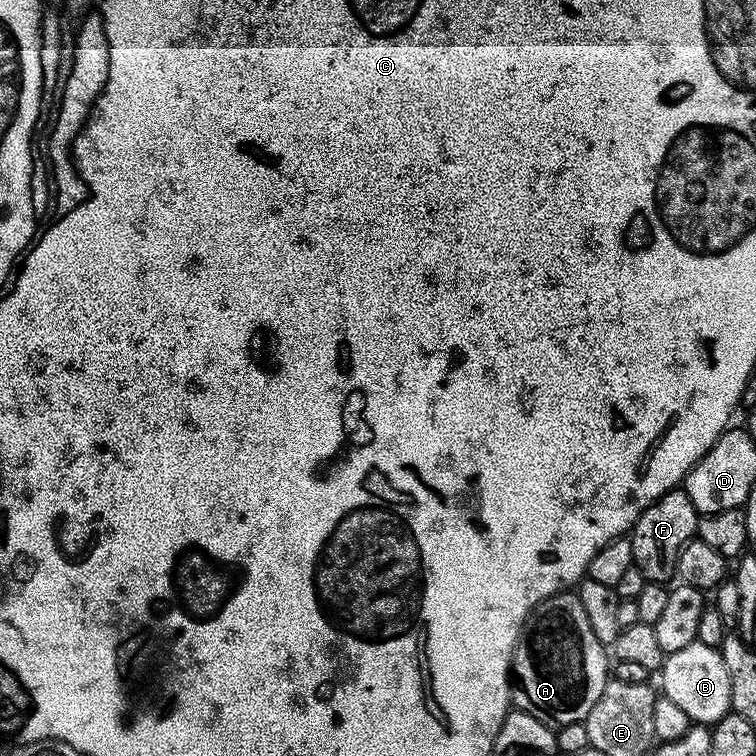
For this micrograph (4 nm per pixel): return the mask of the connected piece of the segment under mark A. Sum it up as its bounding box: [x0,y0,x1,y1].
[510,591,610,726]

